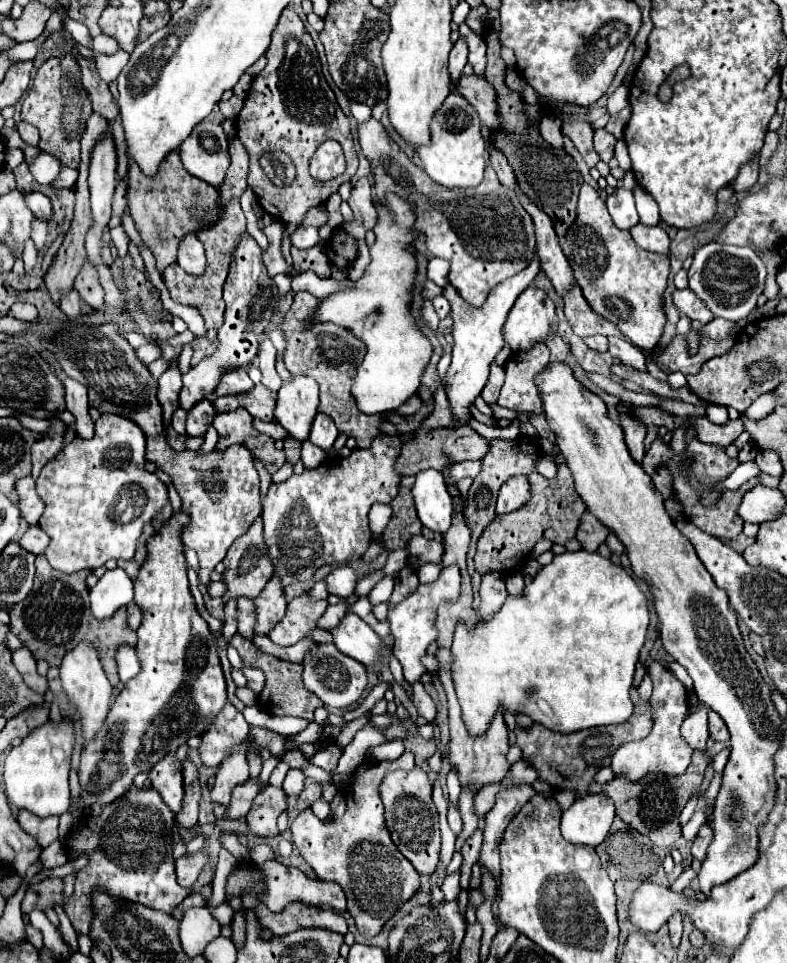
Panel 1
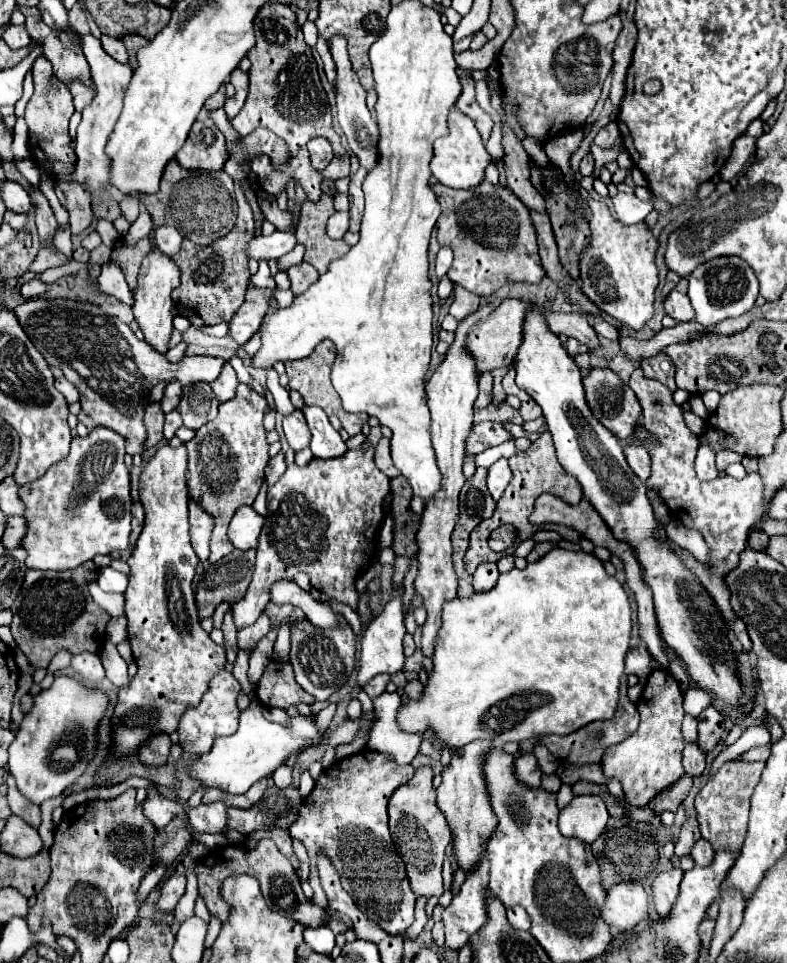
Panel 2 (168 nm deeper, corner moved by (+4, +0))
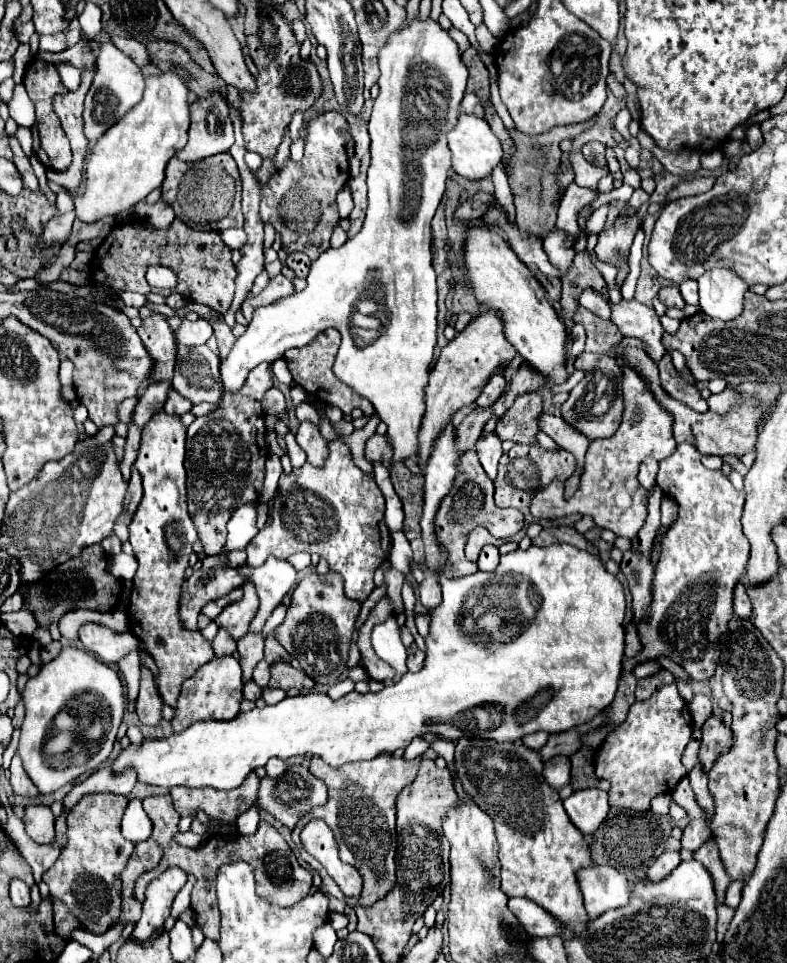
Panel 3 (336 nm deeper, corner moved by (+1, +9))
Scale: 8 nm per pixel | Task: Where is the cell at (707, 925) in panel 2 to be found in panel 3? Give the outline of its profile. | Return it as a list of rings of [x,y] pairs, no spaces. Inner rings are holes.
[[[726,905],[718,907],[718,941],[720,943],[724,939],[724,933],[726,933],[730,921],[732,921],[732,917],[734,917],[734,909],[732,907],[726,907]]]

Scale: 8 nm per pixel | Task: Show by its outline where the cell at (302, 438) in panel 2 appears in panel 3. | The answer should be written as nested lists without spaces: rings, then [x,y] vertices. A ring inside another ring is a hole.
[[[308,421],[300,423],[300,429],[296,433],[296,441],[306,451],[308,463],[312,463],[314,467],[322,467],[326,463],[328,443],[316,425],[312,425]]]

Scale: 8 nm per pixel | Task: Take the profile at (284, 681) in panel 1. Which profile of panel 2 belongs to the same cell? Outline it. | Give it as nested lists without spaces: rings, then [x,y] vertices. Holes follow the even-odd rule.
[[[271,660],[265,666],[263,678],[257,684],[257,698],[265,708],[281,708],[287,710],[289,706],[297,706],[301,702],[313,704],[315,698],[303,692],[293,678],[293,668],[289,662]]]

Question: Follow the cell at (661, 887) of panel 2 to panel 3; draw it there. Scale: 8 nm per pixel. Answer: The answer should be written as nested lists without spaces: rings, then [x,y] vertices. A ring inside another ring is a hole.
[[[664,851],[648,869],[648,879],[650,881],[660,881],[664,879],[674,867],[680,863],[680,853],[678,851]]]

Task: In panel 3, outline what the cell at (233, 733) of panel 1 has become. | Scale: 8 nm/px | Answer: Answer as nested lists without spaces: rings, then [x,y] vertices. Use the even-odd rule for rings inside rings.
[[[214,657],[210,663],[202,665],[186,683],[182,685],[182,693],[178,697],[174,719],[170,721],[176,733],[184,731],[196,721],[230,721],[238,715],[242,701],[242,671],[240,663],[234,657]]]

